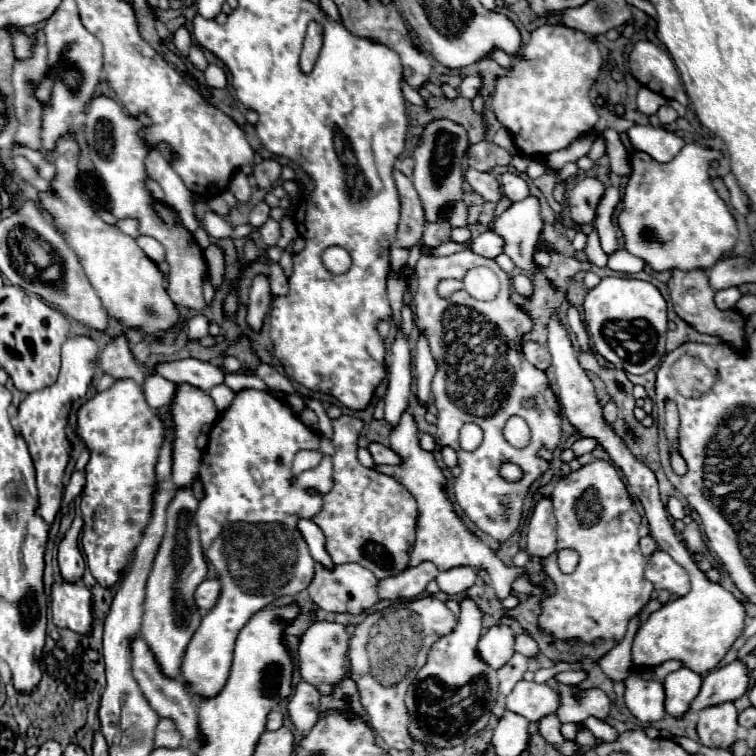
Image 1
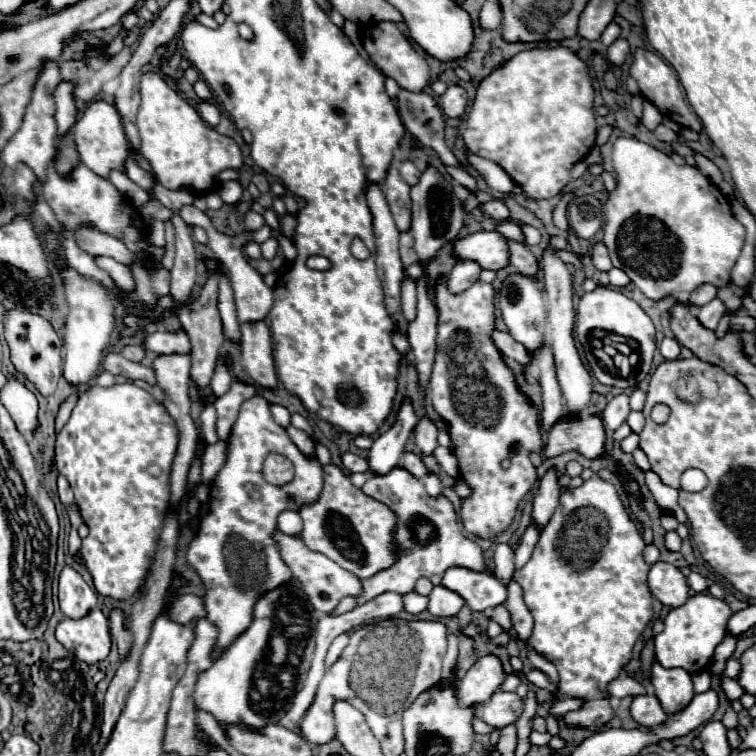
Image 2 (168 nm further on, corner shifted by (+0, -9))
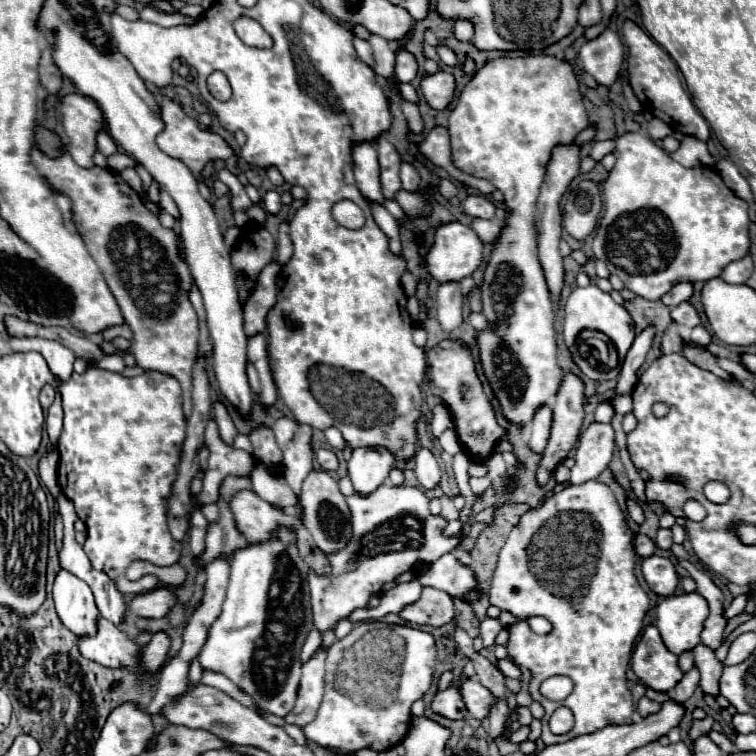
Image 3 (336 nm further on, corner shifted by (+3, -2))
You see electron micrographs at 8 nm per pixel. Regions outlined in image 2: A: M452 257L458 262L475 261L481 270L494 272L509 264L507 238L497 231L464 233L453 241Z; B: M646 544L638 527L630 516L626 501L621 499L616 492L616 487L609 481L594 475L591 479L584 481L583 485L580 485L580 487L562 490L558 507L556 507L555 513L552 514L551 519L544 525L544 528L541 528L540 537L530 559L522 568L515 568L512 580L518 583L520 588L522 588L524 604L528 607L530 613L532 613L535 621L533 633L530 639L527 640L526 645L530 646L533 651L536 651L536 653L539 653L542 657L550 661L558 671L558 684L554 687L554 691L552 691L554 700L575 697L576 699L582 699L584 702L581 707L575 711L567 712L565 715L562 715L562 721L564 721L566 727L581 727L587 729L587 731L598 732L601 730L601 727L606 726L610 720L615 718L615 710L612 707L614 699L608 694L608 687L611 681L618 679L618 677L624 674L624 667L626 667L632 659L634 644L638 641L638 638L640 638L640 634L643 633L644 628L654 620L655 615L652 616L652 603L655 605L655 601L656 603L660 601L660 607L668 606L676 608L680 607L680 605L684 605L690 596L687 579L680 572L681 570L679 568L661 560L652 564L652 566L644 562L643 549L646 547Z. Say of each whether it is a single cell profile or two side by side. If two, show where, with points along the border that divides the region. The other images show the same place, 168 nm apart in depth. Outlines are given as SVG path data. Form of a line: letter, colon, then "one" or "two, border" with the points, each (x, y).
A: one
B: two, border (651, 566), (647, 572), (646, 581), (654, 601)

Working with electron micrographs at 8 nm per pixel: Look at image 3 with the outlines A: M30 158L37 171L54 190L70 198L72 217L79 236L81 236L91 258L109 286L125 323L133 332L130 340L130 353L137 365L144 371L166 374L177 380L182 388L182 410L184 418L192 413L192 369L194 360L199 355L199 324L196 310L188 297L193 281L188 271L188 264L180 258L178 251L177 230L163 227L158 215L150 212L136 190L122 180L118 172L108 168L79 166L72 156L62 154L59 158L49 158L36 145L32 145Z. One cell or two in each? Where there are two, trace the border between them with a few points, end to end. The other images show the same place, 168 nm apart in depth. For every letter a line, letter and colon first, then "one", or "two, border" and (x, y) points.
A: one

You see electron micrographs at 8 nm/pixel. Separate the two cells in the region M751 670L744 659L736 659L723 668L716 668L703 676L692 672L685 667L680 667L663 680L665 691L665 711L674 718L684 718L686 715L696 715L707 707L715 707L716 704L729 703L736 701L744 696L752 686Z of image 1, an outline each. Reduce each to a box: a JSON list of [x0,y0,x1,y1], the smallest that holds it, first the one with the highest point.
[[689,659,752,715],[663,667,703,718]]

